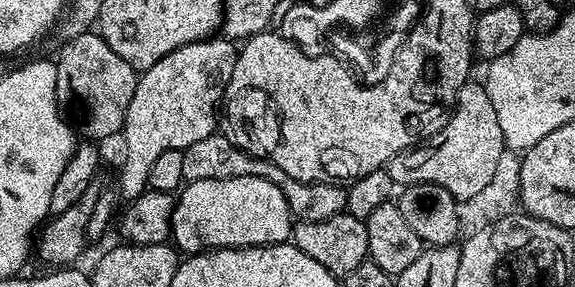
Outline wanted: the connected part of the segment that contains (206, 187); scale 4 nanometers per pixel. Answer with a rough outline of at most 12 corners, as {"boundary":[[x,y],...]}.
{"boundary":[[253,175],[186,182],[170,240],[183,255],[281,245],[281,187]]}

